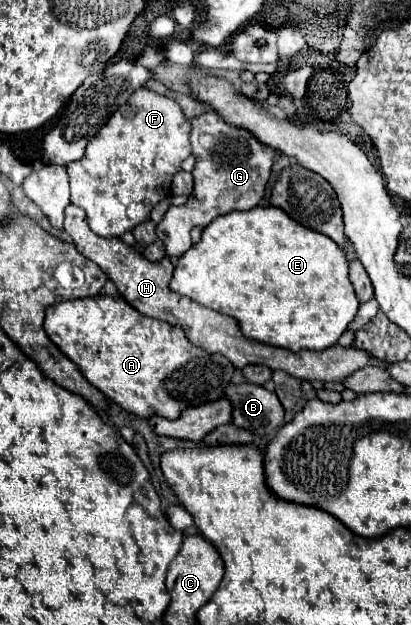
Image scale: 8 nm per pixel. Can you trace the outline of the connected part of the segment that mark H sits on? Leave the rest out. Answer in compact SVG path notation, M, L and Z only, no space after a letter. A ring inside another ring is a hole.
M69 205L65 209L65 231L71 235L75 247L87 259L97 263L101 267L101 271L115 283L119 295L131 307L135 307L139 313L143 313L147 317L165 321L169 325L179 325L193 345L197 345L197 347L201 347L209 353L225 355L237 369L243 369L245 365L251 365L251 363L259 363L259 365L267 365L273 371L275 369L287 371L289 375L299 377L303 381L307 381L307 379L309 381L341 381L343 377L347 377L349 373L353 373L353 371L357 371L365 365L387 367L387 363L373 361L367 353L361 353L359 349L353 349L353 347L345 349L341 345L333 345L325 351L303 349L303 351L293 353L293 351L287 351L287 349L279 349L279 347L271 347L271 345L265 345L265 343L251 341L251 339L243 337L239 325L231 317L221 315L217 311L211 311L211 309L191 301L189 297L183 297L183 295L173 293L169 289L169 279L173 277L173 263L169 261L169 257L163 257L161 261L153 263L153 261L147 261L141 251L129 247L127 243L123 243L117 237L105 239L101 235L95 235L87 225L85 213L77 205ZM317 377L327 377L327 379L317 379Z

